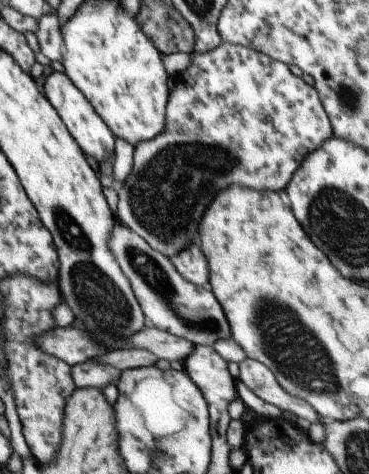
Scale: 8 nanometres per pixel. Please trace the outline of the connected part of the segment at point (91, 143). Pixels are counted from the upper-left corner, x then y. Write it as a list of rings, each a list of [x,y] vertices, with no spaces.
[[[54,71],[44,78],[44,96],[51,102],[51,105],[57,110],[59,117],[63,120],[65,127],[77,141],[79,147],[85,155],[91,155],[98,163],[104,162],[109,158],[113,159],[114,135],[109,126],[101,119],[96,109],[89,103],[88,97],[77,89],[77,86],[69,79],[69,76],[60,71]]]

